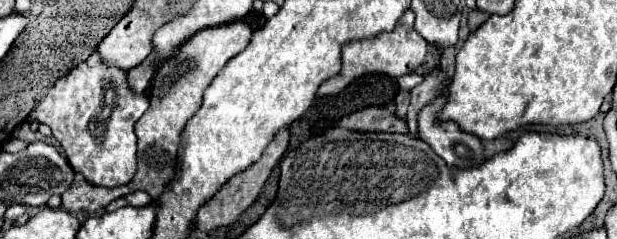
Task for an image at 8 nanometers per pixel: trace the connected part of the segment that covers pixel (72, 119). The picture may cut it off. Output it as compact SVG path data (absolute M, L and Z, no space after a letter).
M91 54L85 62L75 66L71 72L67 72L55 86L45 94L45 98L39 100L39 104L31 110L27 122L37 120L39 124L47 124L53 130L53 136L61 142L67 160L71 168L85 176L87 182L95 186L123 186L135 176L137 168L137 136L133 132L135 122L143 116L143 112L149 108L149 96L137 94L127 86L127 70L117 70L117 66L105 64L99 54Z

